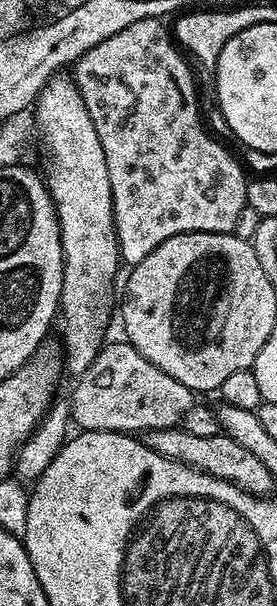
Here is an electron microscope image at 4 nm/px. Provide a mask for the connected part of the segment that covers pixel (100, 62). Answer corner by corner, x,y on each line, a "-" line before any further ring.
156,18
128,24
124,32
116,32
116,36
108,36
104,44
96,44
96,48
84,52
72,67
72,77
96,128
104,160
108,162
114,235
118,237
121,261
127,267
140,264
148,252
160,248
160,244
172,236
196,232
233,234
236,220
240,220
240,212
246,207
247,171
204,125
195,71
176,45
171,31
162,25

